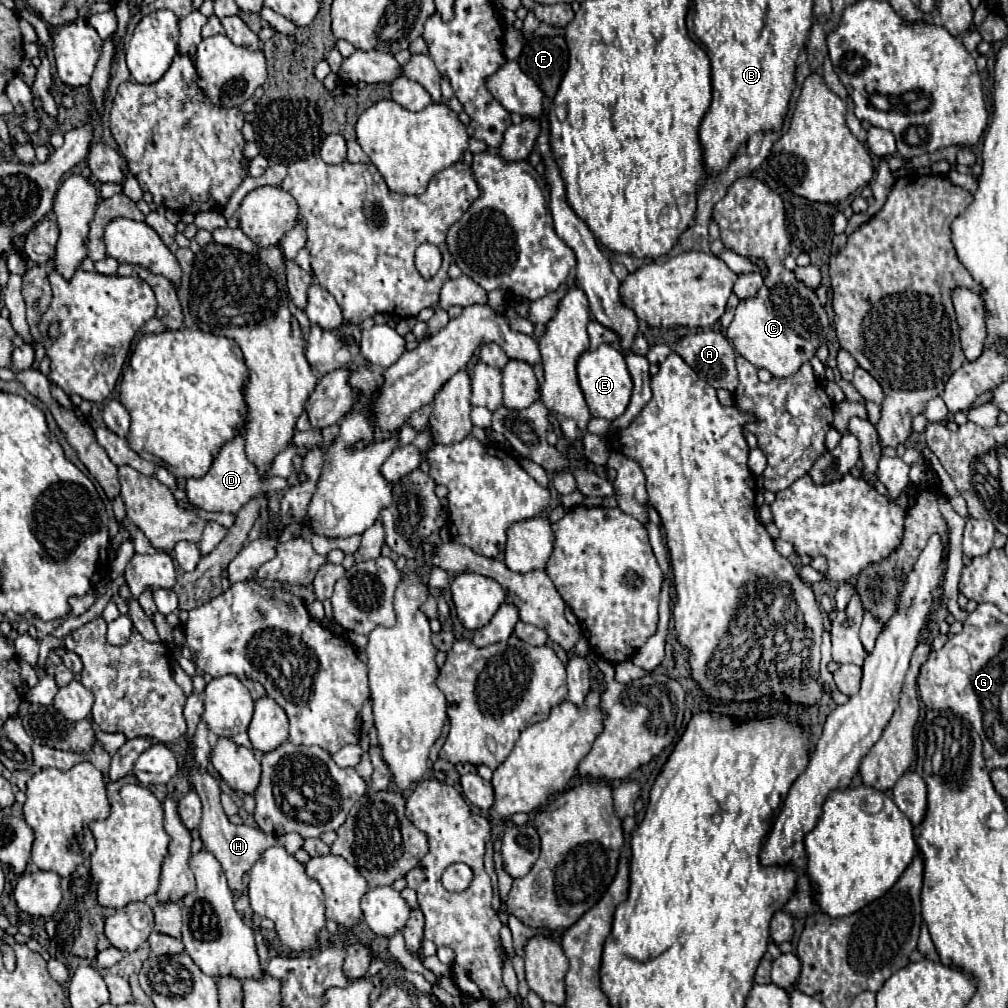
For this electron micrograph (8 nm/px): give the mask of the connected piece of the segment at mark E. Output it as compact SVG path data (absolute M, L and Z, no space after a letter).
M600 344L596 350L586 350L578 358L576 372L578 372L578 382L584 392L586 404L594 418L616 420L618 416L624 414L632 396L632 378L626 368L624 354L620 350L616 350L610 344Z

